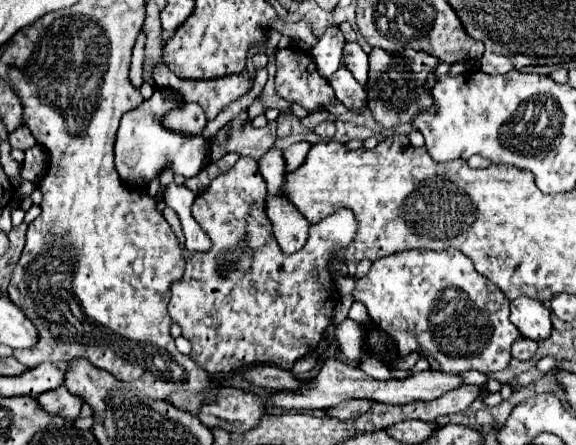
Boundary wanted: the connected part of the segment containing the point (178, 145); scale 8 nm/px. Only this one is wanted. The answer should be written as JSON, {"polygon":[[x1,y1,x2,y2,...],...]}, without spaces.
{"polygon":[[156,89,152,99,144,101,138,109,124,113,116,141,114,141,114,155,116,155,116,171,120,173,122,181,132,185,146,185,164,169,172,173,180,173,184,177,194,177,198,171,208,163,208,141,202,137,190,137,186,133,174,133,162,127,164,115,174,109,184,107,180,95,176,91]]}

